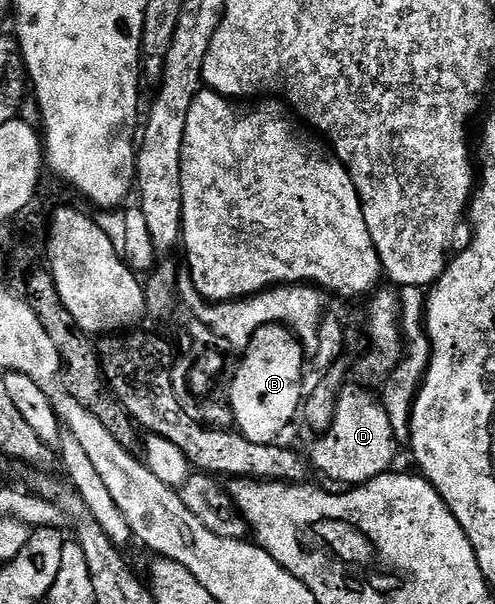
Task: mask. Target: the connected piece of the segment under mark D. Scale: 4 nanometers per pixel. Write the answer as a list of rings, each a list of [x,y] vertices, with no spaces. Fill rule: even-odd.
[[[357,384],[345,385],[336,400],[331,425],[317,438],[320,439],[310,453],[311,461],[320,465],[326,477],[345,482],[345,487],[363,486],[379,474],[387,474],[393,469],[398,441],[383,401],[370,389]]]

